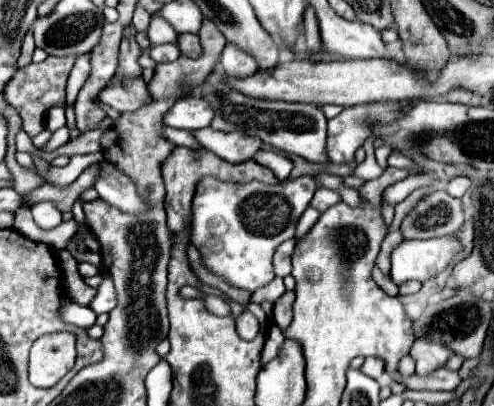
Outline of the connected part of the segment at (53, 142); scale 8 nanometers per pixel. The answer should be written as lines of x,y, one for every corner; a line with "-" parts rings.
64,126
64,128
56,130
56,132
50,136
50,140
46,142
46,146
40,148
40,150
42,150
42,152
54,152
56,148
60,148
60,146
66,144
66,138
68,138
68,128

